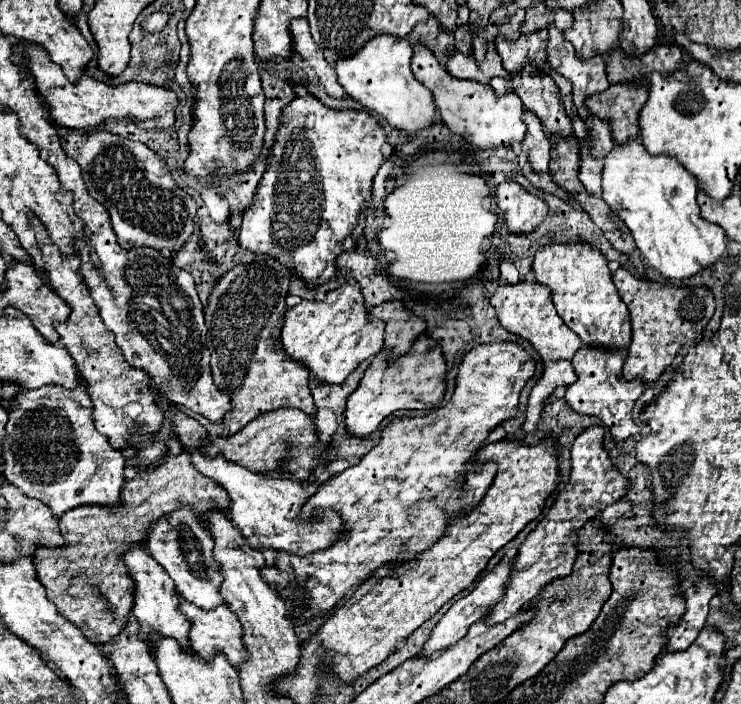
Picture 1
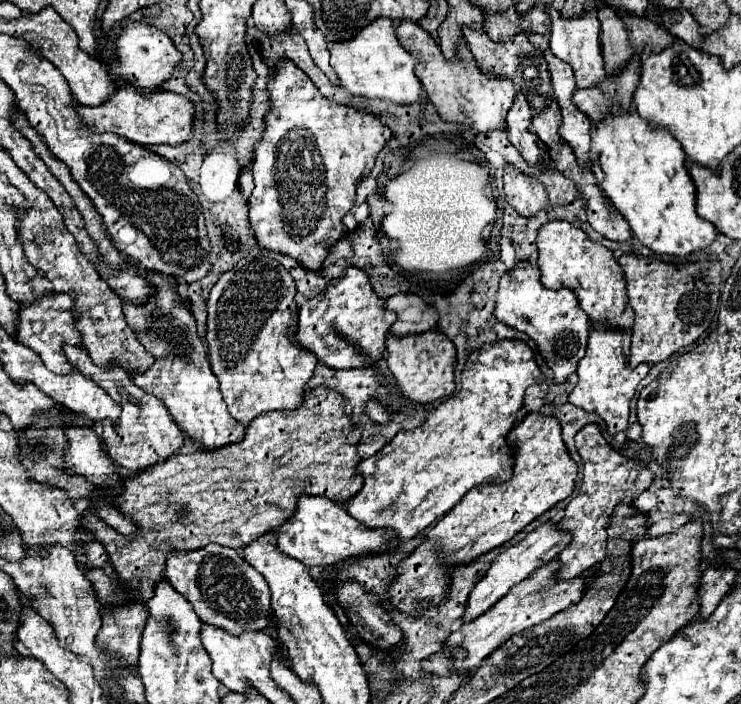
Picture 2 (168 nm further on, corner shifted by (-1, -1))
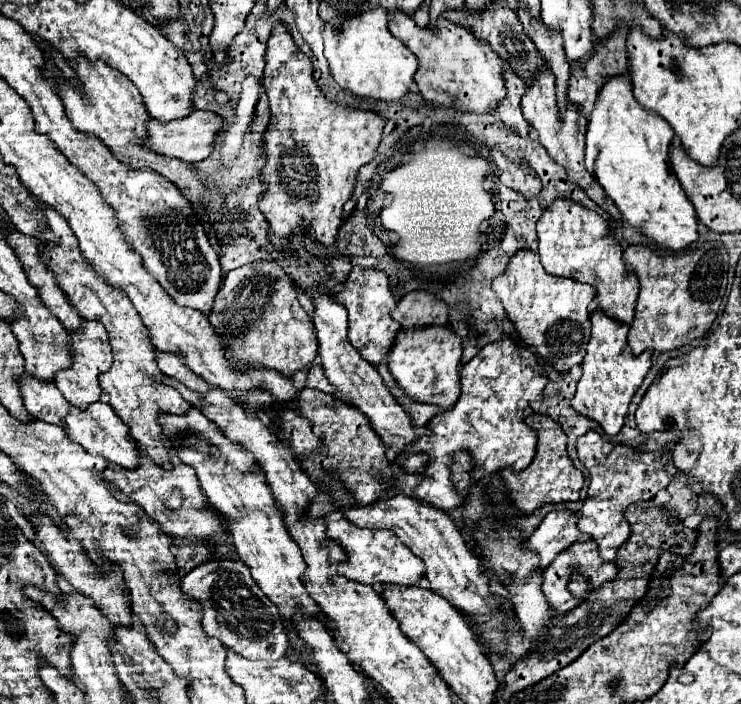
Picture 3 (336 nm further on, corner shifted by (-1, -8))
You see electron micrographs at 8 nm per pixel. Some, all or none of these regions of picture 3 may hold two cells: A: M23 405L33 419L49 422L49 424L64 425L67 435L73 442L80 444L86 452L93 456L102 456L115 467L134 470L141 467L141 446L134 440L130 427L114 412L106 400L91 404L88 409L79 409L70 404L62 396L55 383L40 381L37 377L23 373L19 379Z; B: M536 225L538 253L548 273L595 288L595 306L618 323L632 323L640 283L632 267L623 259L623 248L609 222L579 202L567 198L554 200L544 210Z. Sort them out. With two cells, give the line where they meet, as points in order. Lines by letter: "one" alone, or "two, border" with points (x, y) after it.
A: one
B: one

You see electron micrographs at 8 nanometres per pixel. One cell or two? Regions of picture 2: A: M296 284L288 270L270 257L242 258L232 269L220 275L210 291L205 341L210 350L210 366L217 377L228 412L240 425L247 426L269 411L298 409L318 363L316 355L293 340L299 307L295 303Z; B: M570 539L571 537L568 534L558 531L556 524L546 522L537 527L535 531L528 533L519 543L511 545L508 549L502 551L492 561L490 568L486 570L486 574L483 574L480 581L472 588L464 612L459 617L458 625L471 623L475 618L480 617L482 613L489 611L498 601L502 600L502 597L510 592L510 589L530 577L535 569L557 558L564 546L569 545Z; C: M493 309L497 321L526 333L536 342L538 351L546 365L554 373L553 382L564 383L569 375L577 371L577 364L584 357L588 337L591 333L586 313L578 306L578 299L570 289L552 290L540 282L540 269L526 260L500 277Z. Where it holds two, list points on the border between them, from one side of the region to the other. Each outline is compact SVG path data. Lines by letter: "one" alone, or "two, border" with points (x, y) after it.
A: one
B: one
C: one

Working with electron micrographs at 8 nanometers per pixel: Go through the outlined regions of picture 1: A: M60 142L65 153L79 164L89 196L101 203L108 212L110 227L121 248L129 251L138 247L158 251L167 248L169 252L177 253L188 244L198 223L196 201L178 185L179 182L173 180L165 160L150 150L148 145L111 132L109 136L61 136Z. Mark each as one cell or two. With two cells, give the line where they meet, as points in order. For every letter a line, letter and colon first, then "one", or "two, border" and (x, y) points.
A: one

